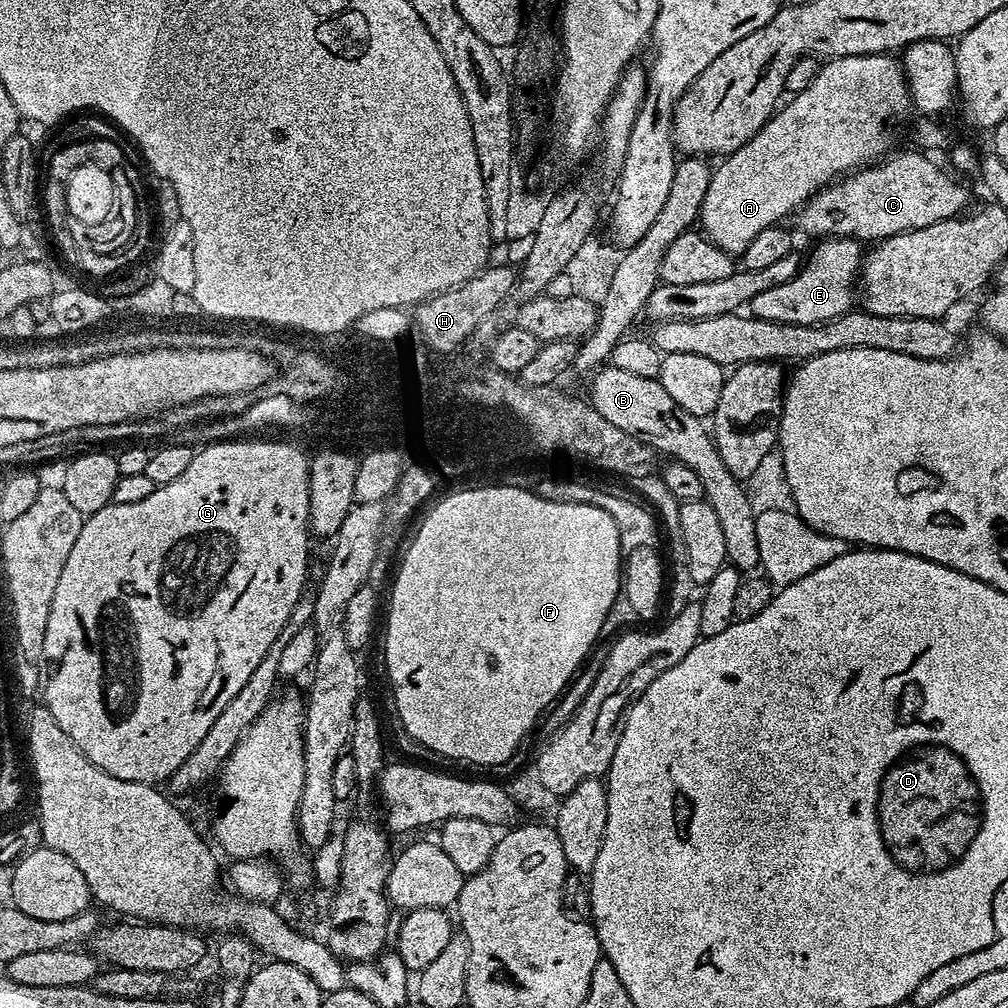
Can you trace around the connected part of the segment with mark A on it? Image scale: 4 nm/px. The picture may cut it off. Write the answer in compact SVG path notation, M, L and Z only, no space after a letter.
M892 54L829 59L819 65L809 85L791 98L793 100L773 114L762 130L746 142L746 146L728 153L717 163L720 165L712 168L710 186L706 186L706 196L702 198L698 224L705 237L723 252L744 252L761 230L779 225L783 216L799 209L819 188L825 188L841 176L881 159L893 147L892 123L910 111L907 78L901 61Z

